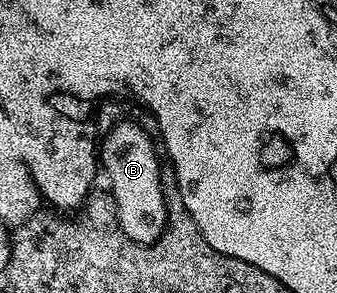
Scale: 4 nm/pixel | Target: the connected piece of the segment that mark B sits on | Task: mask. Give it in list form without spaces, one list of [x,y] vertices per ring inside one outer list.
[[[121,126],[109,138],[109,142],[101,142],[99,162],[111,184],[109,192],[113,196],[121,231],[137,245],[154,244],[168,225],[169,211],[169,204],[166,204],[163,190],[159,186],[159,154],[151,154],[149,142],[137,128]]]

